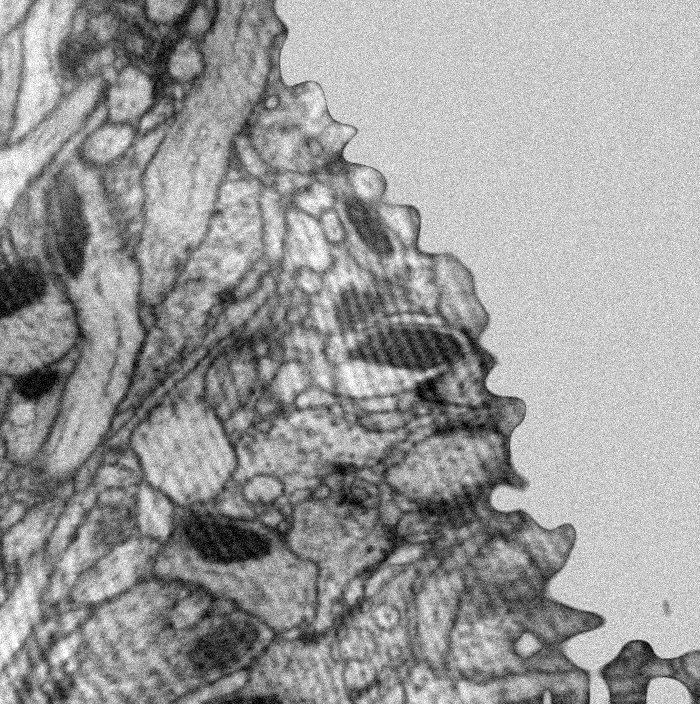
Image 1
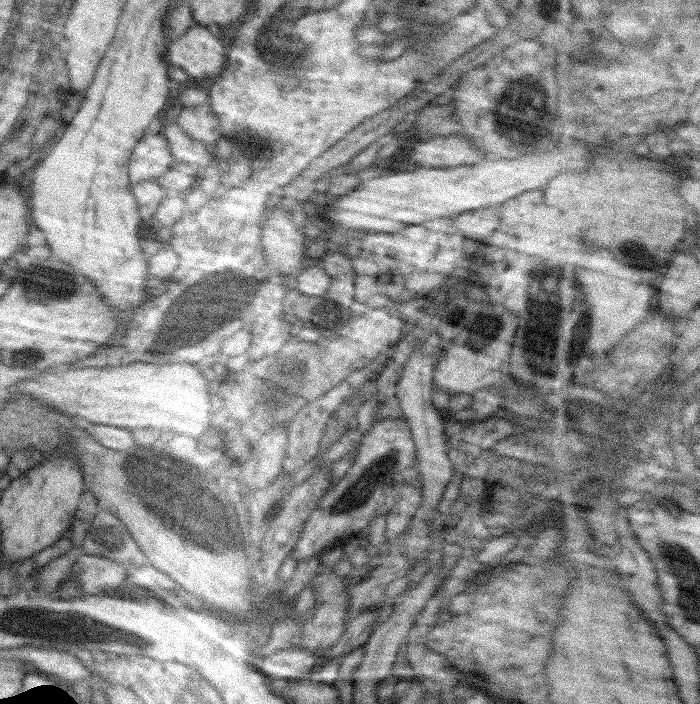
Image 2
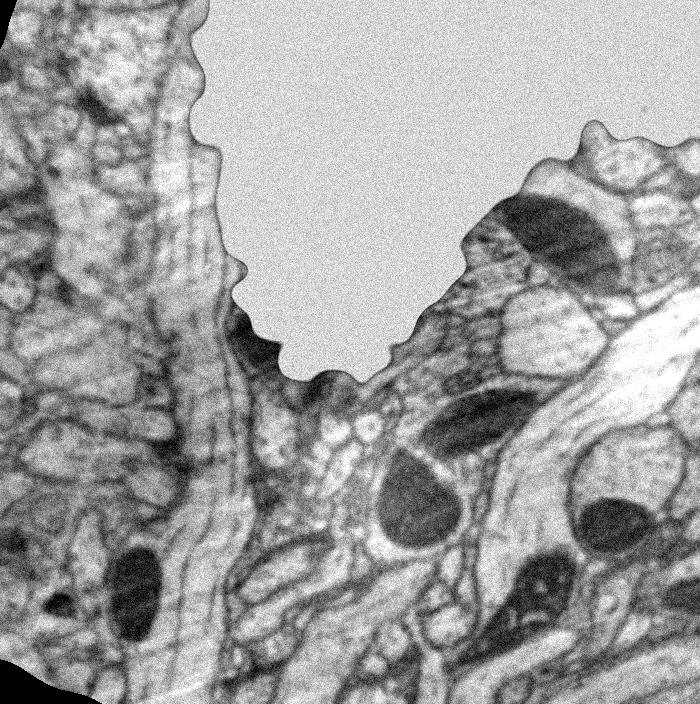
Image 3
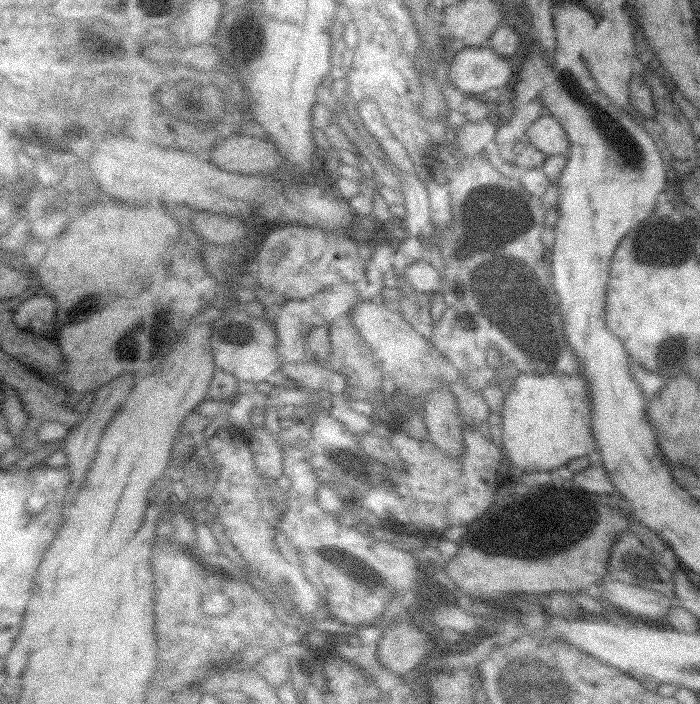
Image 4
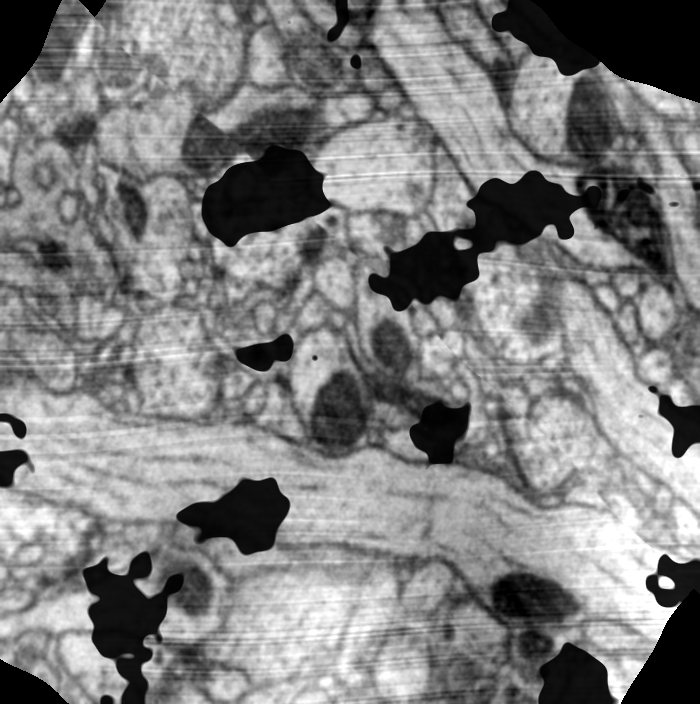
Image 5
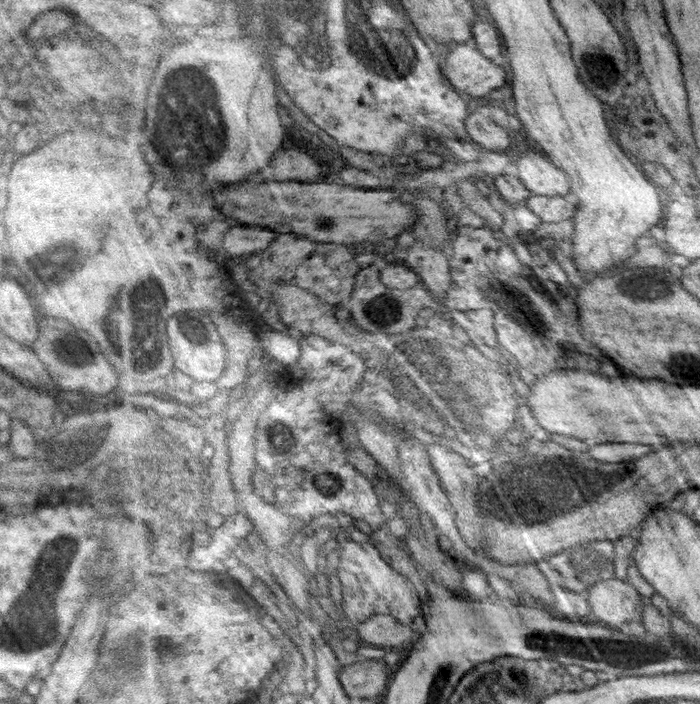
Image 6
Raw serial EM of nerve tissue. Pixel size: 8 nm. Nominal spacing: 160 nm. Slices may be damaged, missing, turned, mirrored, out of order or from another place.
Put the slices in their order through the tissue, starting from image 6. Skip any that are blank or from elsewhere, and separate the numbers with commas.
6, 2, 4, 3, 5, 1

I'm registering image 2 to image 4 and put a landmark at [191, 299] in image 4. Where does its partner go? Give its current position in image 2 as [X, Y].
[527, 279]

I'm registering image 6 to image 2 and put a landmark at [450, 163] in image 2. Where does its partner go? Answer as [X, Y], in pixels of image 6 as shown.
[262, 175]

